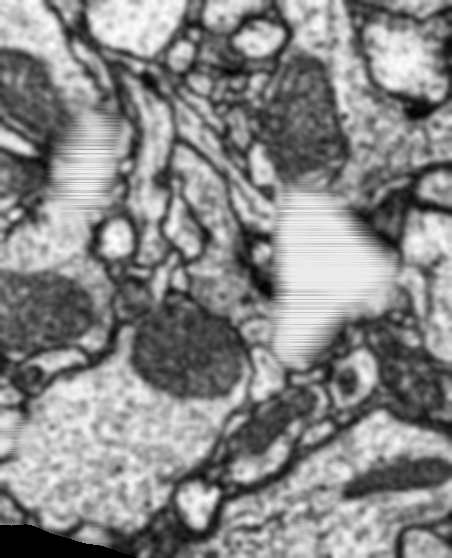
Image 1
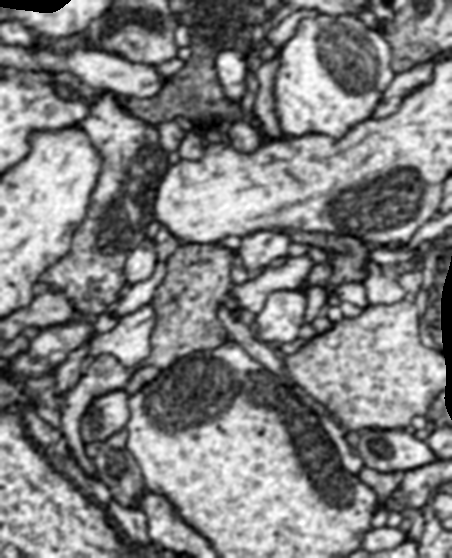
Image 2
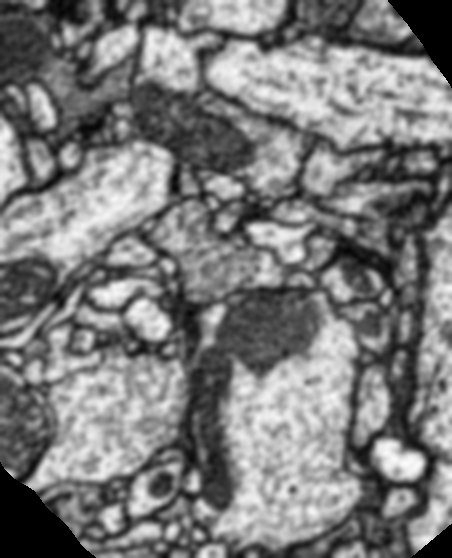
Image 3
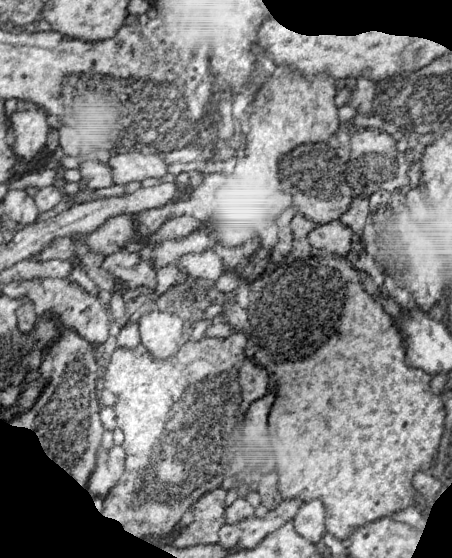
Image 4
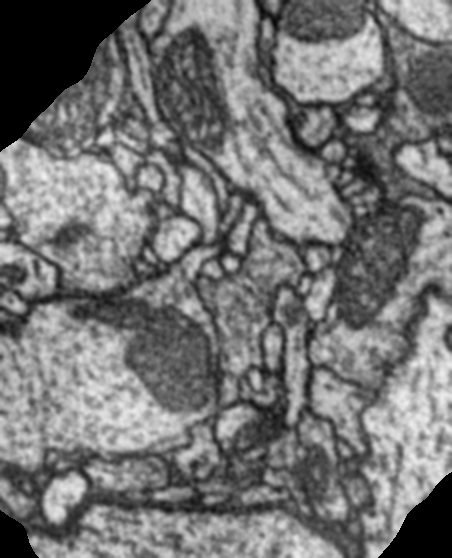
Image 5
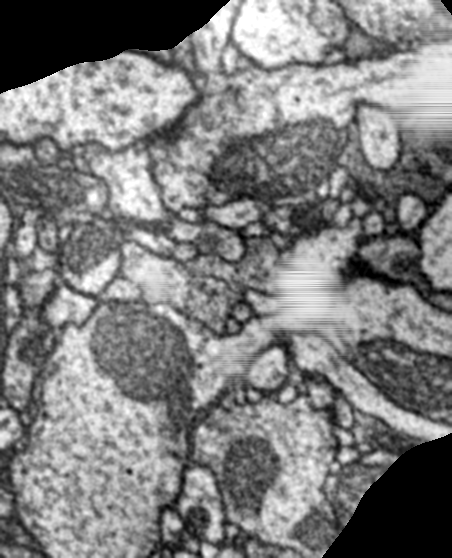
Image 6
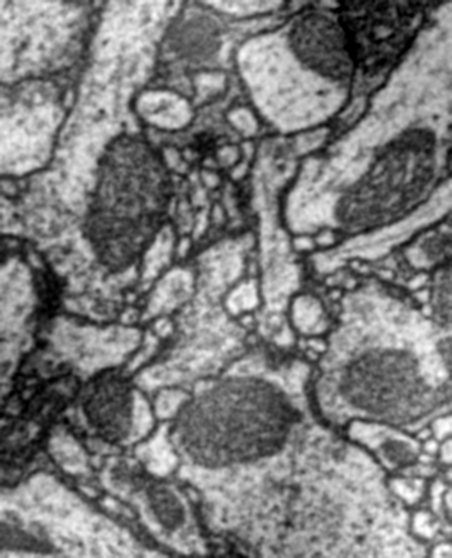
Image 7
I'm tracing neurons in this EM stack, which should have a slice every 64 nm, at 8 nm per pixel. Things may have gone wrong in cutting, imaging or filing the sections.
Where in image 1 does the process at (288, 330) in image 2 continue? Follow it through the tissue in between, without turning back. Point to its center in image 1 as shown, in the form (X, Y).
(117, 238)

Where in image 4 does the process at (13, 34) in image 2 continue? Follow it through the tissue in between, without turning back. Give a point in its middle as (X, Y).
(92, 6)

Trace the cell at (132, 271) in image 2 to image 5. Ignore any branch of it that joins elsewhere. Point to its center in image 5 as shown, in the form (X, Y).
(324, 285)

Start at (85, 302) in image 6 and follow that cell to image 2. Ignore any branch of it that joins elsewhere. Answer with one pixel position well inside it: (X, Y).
(120, 474)

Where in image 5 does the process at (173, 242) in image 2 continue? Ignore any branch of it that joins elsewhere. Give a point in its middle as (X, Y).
(318, 257)

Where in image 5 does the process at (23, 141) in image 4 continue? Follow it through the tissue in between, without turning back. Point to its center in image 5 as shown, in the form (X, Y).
(425, 163)

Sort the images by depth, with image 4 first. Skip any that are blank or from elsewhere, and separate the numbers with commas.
4, 1, 7, 6, 5, 3, 2

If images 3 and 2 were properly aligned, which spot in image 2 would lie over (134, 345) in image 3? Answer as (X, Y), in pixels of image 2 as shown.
(312, 325)

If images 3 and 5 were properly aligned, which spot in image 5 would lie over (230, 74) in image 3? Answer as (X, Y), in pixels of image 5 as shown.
(429, 300)

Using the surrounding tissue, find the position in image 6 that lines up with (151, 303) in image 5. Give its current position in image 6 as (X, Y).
(194, 378)

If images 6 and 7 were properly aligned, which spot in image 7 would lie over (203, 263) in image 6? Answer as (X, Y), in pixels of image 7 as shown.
(180, 322)

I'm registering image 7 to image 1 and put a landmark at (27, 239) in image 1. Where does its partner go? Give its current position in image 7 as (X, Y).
(399, 313)

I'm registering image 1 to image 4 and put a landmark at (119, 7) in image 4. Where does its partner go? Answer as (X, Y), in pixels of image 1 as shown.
(400, 80)

